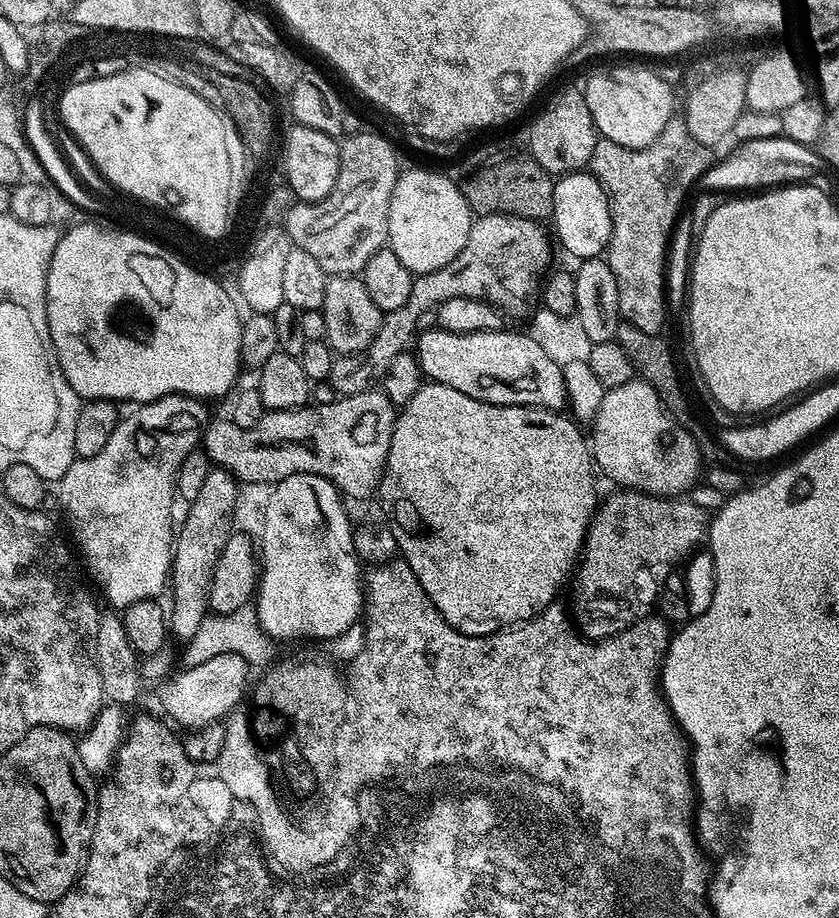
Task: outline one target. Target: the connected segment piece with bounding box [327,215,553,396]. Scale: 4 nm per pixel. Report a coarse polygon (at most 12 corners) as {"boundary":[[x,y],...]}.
{"boundary":[[477,215],[458,258],[416,276],[366,350],[337,355],[333,393],[373,391],[450,298],[530,311],[553,241],[537,221]]}

